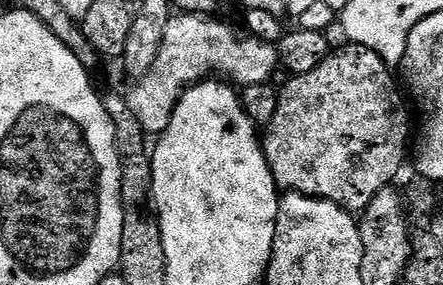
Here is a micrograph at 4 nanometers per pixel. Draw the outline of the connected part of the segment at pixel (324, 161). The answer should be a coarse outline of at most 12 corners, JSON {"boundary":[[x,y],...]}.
{"boundary":[[347,43],[279,88],[280,192],[362,213],[413,138],[396,72]]}

